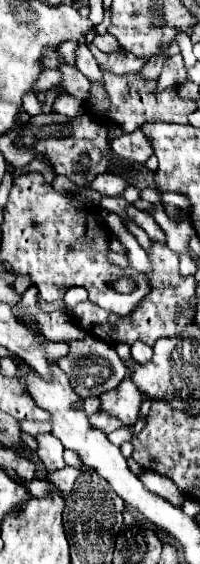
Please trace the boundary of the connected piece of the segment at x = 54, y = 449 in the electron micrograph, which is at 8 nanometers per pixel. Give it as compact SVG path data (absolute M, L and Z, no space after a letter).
M38 434L36 442L38 442L36 454L42 458L42 462L48 468L48 472L54 472L54 470L66 466L64 460L62 460L64 446L60 444L60 440L56 440L52 434Z

